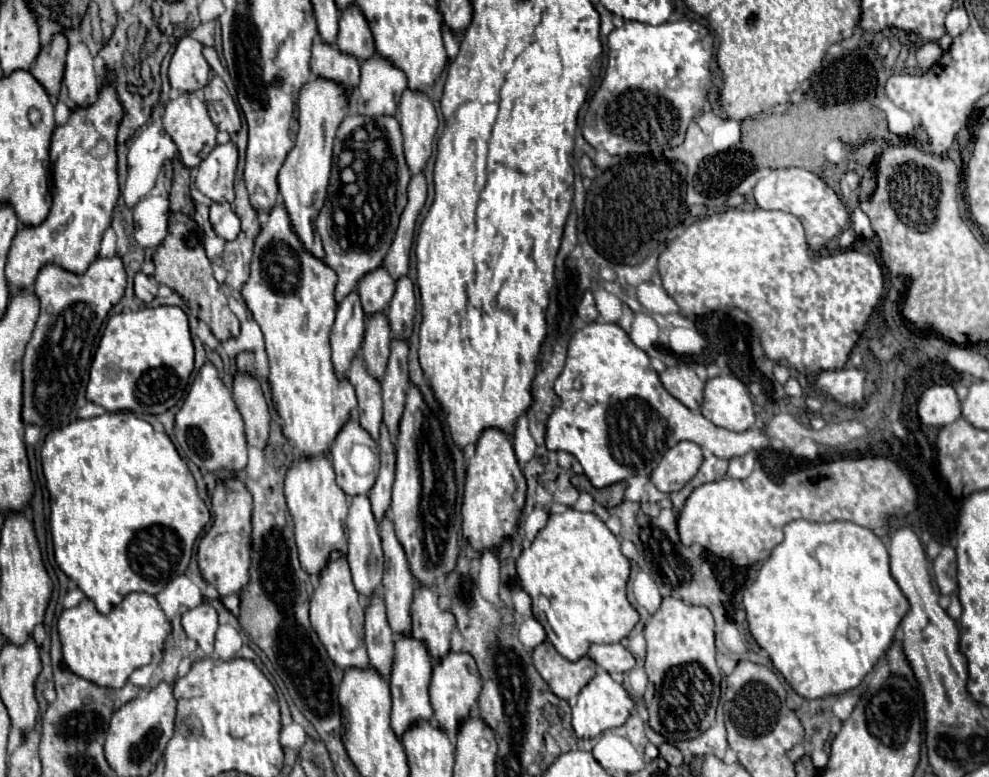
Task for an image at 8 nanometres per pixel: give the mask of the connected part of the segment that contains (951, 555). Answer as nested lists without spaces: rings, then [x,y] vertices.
[[[944,545],[940,555],[934,559],[932,563],[934,567],[934,577],[936,577],[936,585],[940,589],[942,595],[950,595],[958,589],[956,583],[956,553],[950,545]]]

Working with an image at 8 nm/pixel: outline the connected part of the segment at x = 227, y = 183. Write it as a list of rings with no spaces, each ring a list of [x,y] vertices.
[[[234,143],[216,145],[214,151],[198,165],[194,185],[200,193],[216,203],[234,201],[234,175],[238,163],[238,149]]]

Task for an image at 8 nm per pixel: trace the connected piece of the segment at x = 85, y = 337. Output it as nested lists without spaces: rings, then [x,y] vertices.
[[[118,255],[96,257],[86,273],[76,275],[58,265],[44,265],[36,277],[34,293],[40,297],[40,317],[24,353],[24,423],[56,429],[68,423],[76,393],[90,369],[94,339],[108,311],[122,299],[126,269]]]

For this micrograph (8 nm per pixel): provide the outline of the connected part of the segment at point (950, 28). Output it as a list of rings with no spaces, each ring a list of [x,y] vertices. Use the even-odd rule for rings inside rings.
[[[964,7],[952,9],[952,11],[946,15],[946,31],[948,31],[948,35],[950,35],[950,37],[958,37],[958,35],[962,35],[966,29],[968,29],[968,15],[966,15]]]

